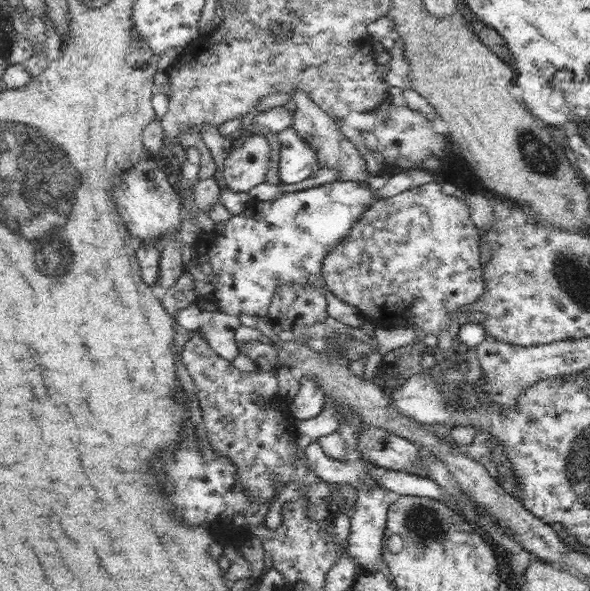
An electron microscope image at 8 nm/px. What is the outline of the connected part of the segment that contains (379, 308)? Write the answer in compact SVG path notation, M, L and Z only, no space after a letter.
M434 180L428 183L422 183L416 187L411 187L394 197L383 199L372 203L358 219L352 223L350 231L346 233L322 257L321 274L325 279L325 287L330 292L334 293L335 297L342 301L346 301L352 305L356 305L358 310L364 314L365 318L372 319L376 325L378 321L384 321L384 319L390 319L390 311L392 305L397 303L406 306L404 313L406 313L406 319L412 324L420 326L426 333L432 333L437 335L440 329L448 328L448 312L464 312L463 304L470 304L472 301L478 299L483 292L482 278L479 275L479 259L478 259L478 241L475 241L476 229L470 214L468 214L468 208L464 206L464 202L456 196L449 196L442 192L441 184Z

